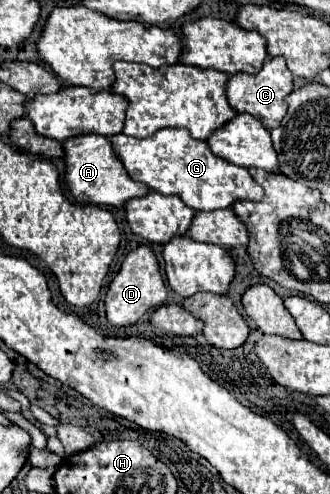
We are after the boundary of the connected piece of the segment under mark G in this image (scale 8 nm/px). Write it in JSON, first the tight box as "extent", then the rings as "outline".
{"extent":[111,129,263,211],"outline":[[[161,129],[147,139],[133,139],[119,133],[111,137],[111,143],[133,181],[141,181],[163,195],[177,195],[195,211],[229,209],[237,201],[263,199],[261,185],[257,185],[247,169],[213,155],[207,141],[193,139],[185,129]]]}

